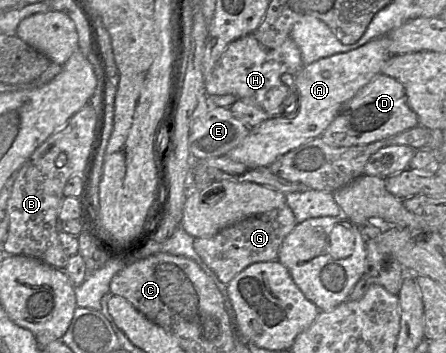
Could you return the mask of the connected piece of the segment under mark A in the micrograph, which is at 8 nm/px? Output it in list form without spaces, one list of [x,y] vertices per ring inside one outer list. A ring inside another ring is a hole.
[[[388,35],[373,39],[366,44],[345,52],[321,58],[304,66],[295,76],[297,92],[290,97],[283,115],[267,119],[252,127],[247,137],[226,156],[250,167],[269,166],[279,157],[298,148],[309,140],[320,137],[340,112],[342,106],[357,92],[381,73],[384,62],[391,56]]]

